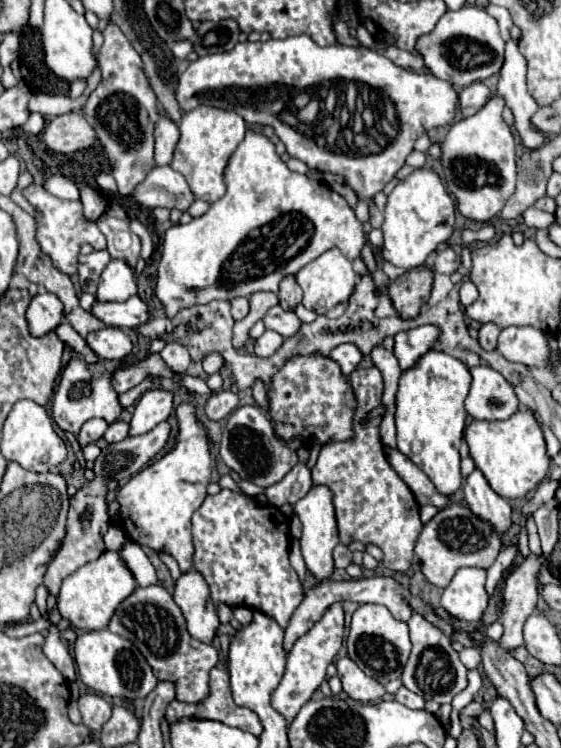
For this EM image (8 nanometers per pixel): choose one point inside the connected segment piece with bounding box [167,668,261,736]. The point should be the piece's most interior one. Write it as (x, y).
(219, 705)

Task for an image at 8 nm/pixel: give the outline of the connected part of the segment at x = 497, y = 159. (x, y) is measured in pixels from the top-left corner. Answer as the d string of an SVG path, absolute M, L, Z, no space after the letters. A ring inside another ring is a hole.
M493 94L485 108L451 126L443 140L443 172L449 192L457 198L459 212L475 222L491 220L505 206L515 190L515 140L511 128L501 118L505 100Z

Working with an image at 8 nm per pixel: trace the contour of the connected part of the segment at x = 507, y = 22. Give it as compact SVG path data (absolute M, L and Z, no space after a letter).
M493 4L487 8L487 12L497 20L499 28L501 28L501 36L503 36L503 40L507 42L507 40L511 38L509 30L511 30L511 26L513 26L513 20L511 20L509 12L507 12L505 8L501 8L501 6L493 6Z

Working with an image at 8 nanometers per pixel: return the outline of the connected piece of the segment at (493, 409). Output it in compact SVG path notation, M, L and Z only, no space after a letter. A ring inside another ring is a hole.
M491 366L471 368L473 384L465 400L465 410L475 420L507 420L519 410L513 384Z

